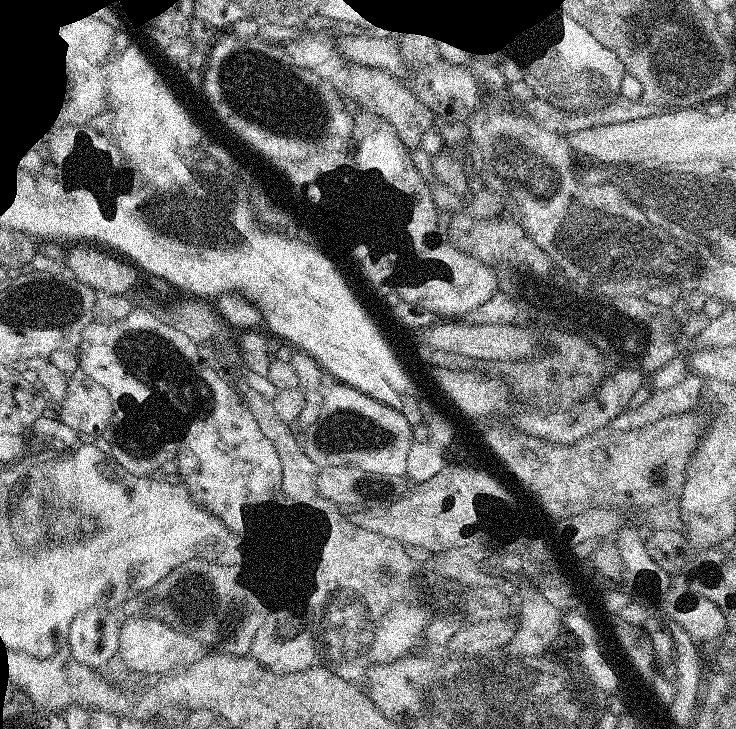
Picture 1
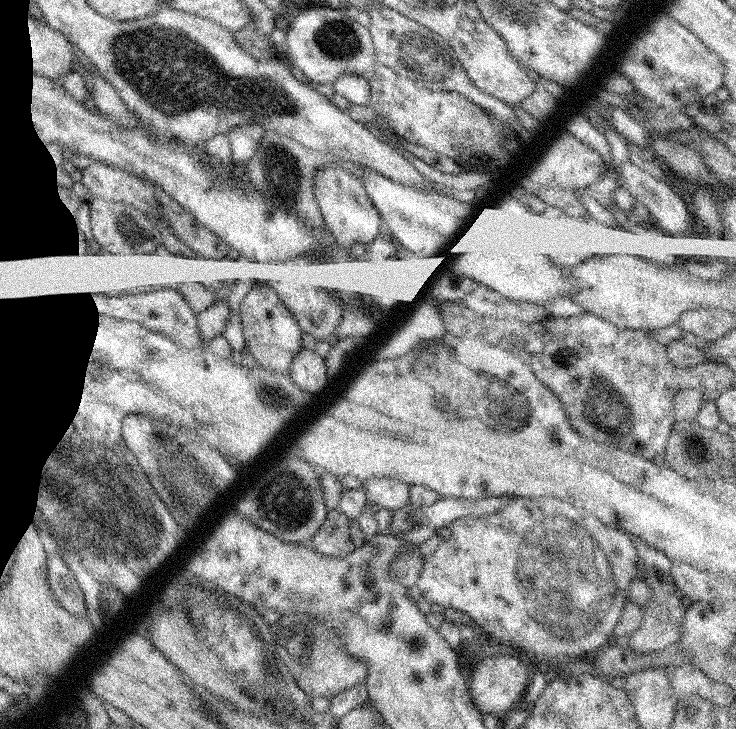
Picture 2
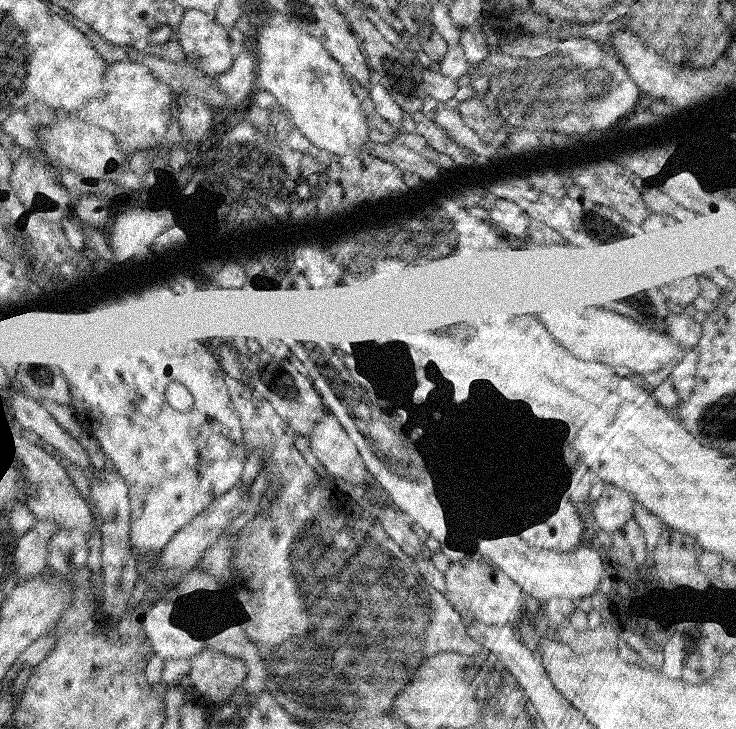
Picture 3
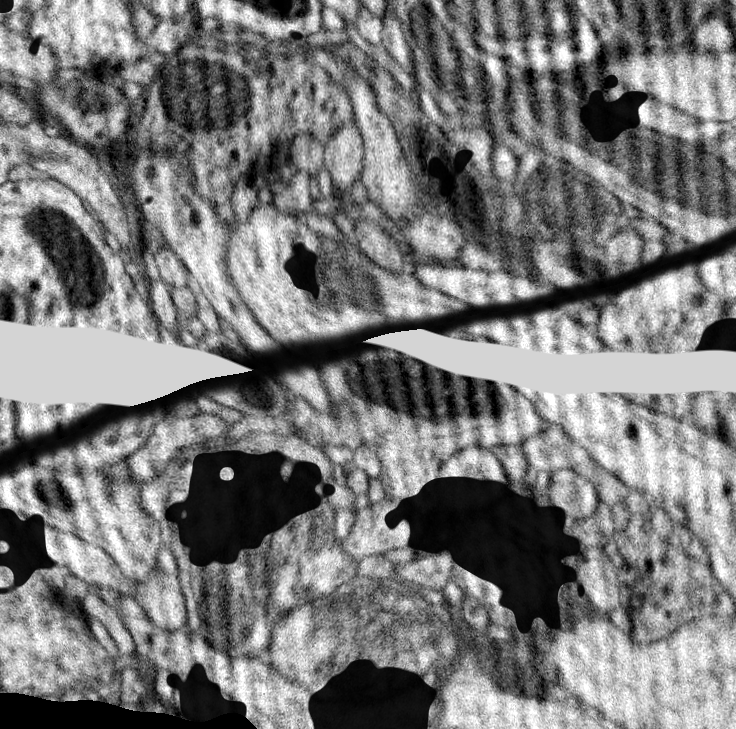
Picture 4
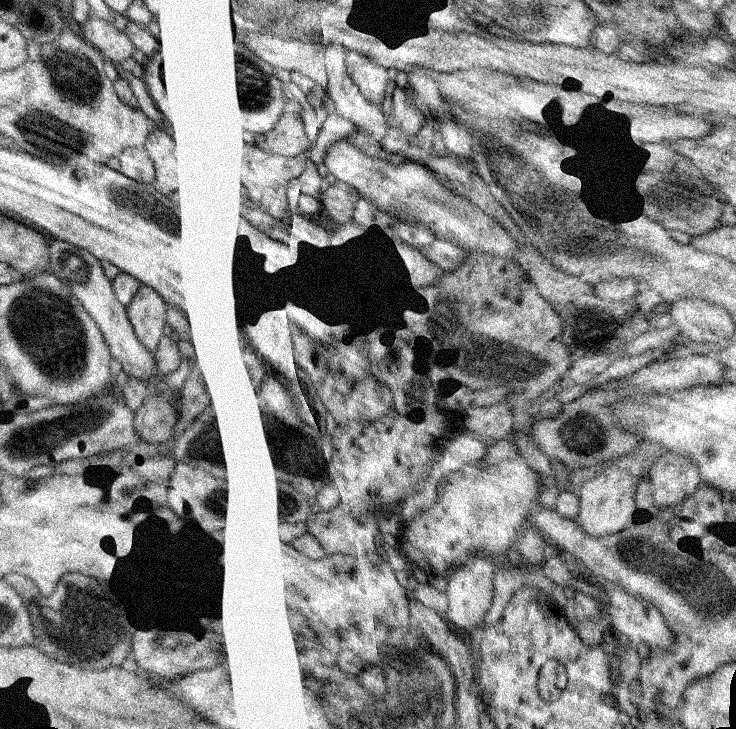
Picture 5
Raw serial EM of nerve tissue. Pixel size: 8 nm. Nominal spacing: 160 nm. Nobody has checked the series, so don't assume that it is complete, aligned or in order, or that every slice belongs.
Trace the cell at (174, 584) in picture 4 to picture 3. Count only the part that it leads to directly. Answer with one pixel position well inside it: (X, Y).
(211, 672)

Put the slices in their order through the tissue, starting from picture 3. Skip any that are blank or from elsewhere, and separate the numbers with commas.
3, 4, 1, 5, 2

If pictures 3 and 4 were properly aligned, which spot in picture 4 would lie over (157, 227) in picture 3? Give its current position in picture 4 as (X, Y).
(138, 117)

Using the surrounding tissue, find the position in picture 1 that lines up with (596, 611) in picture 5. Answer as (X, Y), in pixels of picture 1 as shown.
(690, 638)

